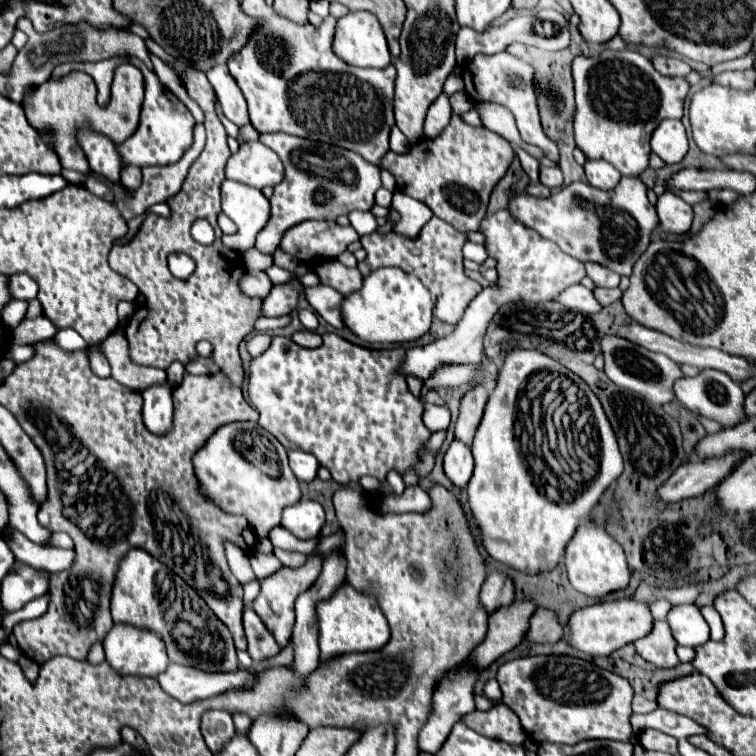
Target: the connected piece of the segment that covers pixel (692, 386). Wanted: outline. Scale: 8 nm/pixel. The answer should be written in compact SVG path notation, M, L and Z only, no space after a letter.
M705 368L701 370L697 376L691 378L679 378L673 384L675 390L675 398L689 410L703 414L707 418L717 420L719 424L727 426L735 426L743 420L743 400L745 400L745 392L741 390L741 386L725 372L721 370L713 370L713 368Z

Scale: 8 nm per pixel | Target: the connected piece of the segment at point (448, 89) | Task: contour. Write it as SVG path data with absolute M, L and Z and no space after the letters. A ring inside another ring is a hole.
M451 74L451 76L445 80L445 84L443 84L443 92L445 92L447 96L451 96L451 94L455 94L455 92L459 92L459 90L463 90L463 78L461 78L459 74Z

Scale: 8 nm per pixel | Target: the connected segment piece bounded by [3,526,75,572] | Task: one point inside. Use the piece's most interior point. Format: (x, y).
(51, 559)

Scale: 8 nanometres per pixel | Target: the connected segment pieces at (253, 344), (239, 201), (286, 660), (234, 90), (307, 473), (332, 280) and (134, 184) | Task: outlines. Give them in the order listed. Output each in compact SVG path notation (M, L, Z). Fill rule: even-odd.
M258 333L247 343L249 354L255 358L268 349L272 341L272 336L267 333Z
M231 180L221 184L221 200L223 212L237 224L237 232L233 236L223 236L223 244L237 252L249 250L255 246L257 234L269 222L269 200L261 190Z
M291 640L289 644L275 657L266 660L262 664L262 669L265 670L267 668L277 667L281 665L289 665L292 663L294 658L294 650L293 644Z
M217 66L211 68L207 72L209 82L213 84L217 98L221 102L221 110L225 114L227 120L231 120L233 124L237 124L239 128L249 124L249 112L247 112L247 100L241 92L241 88L237 86L237 82L233 80L233 76L229 76L227 66Z
M291 450L289 452L289 466L295 472L295 476L303 482L311 482L317 476L319 462L313 454L303 452L303 450Z
M327 260L315 268L321 282L335 288L343 296L357 292L363 284L363 276L357 268L347 268L339 260Z
M125 166L121 172L121 182L129 190L137 190L141 186L141 170L137 166Z

